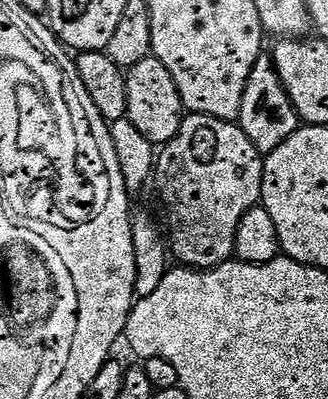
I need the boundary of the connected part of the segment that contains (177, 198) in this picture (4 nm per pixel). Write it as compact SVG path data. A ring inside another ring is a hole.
M189 114L188 116L182 117L179 132L172 140L160 147L155 163L155 186L157 182L157 190L161 193L161 202L165 205L165 218L169 221L169 230L167 226L167 238L171 243L172 257L176 259L180 265L199 270L210 270L213 266L222 266L224 262L230 261L230 259L234 257L235 232L239 228L243 216L247 216L249 209L260 203L261 181L263 180L264 167L263 155L255 148L255 144L251 144L251 140L247 140L247 136L241 131L240 125L238 125L236 121L224 122L221 118L203 116L202 114Z

